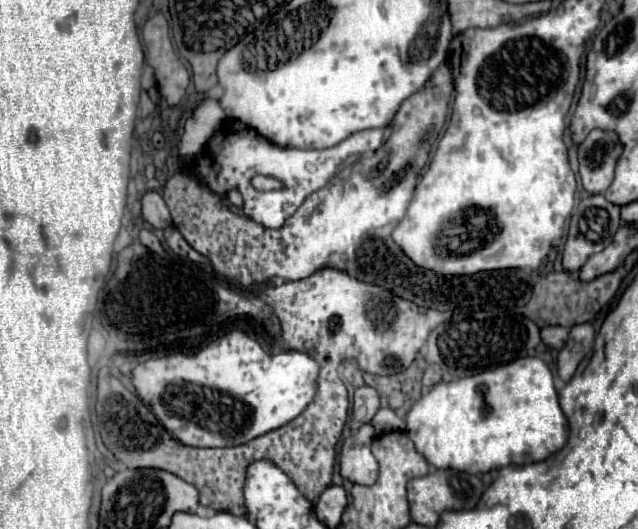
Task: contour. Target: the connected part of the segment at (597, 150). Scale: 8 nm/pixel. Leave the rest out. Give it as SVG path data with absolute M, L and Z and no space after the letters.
M593 130L577 148L581 184L589 194L603 194L613 182L613 168L621 144L613 132Z

